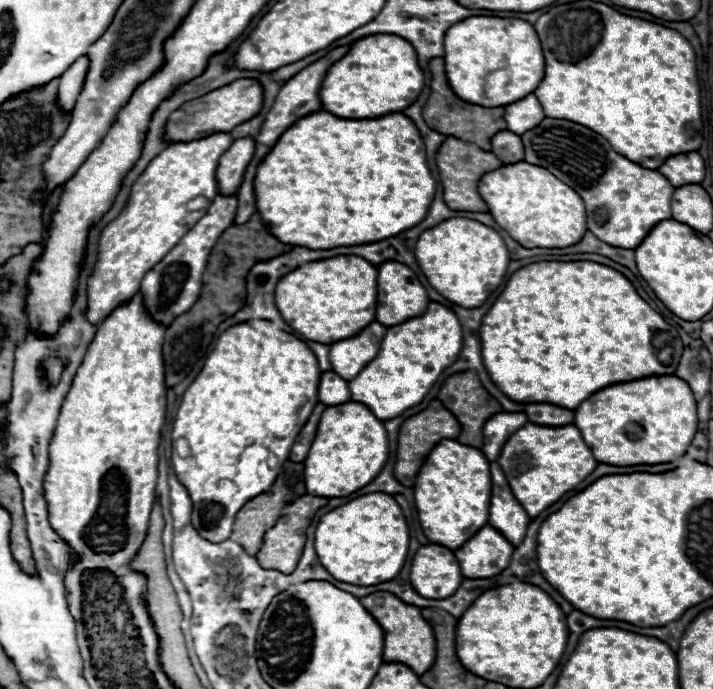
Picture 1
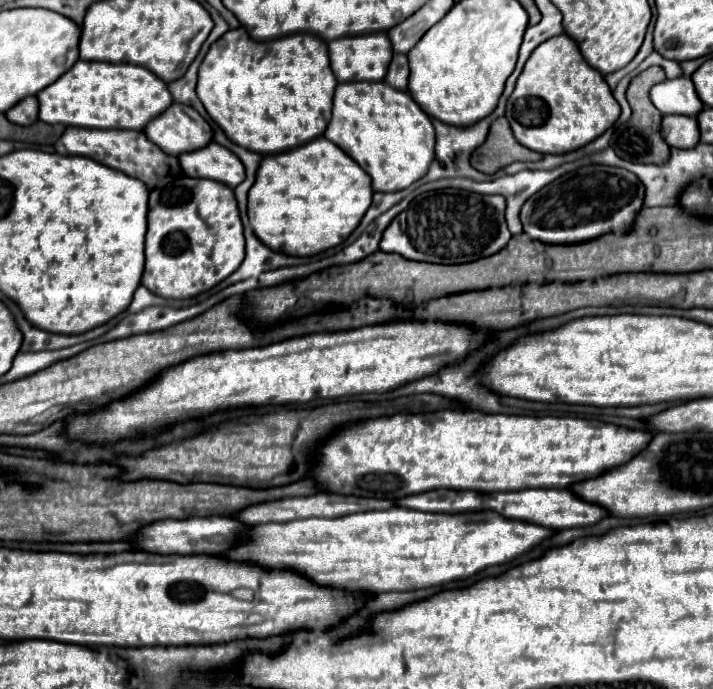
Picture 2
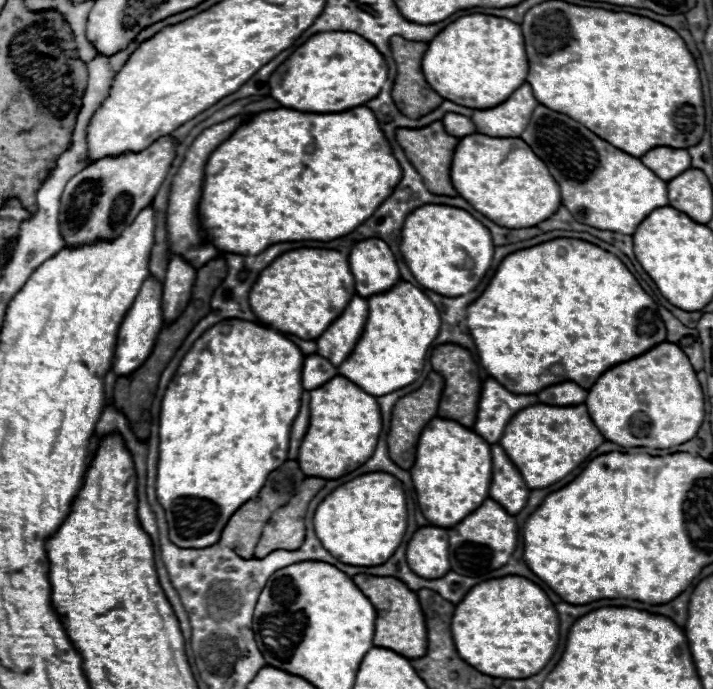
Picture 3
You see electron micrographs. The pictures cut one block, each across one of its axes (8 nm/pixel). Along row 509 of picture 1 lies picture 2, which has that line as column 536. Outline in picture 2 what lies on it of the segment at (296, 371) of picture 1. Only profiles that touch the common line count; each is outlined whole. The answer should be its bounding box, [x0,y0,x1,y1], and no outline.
[520,164,644,244]

